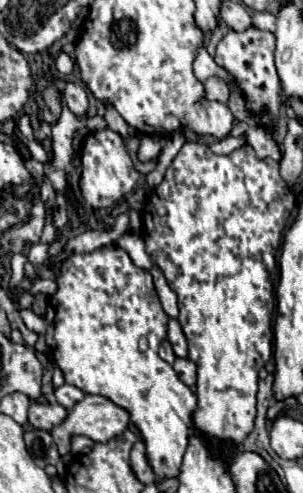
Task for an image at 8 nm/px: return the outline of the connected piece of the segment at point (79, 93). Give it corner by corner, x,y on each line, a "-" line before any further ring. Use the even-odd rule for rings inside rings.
66,82
62,98
74,116
78,116
78,118
88,116
88,94
80,82

